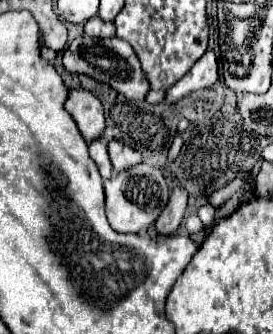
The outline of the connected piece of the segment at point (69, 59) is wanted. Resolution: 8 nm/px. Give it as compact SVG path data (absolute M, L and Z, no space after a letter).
M89 36L75 38L63 50L63 66L71 74L85 74L85 76L91 76L93 80L99 80L111 86L115 92L127 96L127 100L143 100L149 90L149 84L141 72L135 50L117 36L115 38L89 38Z

